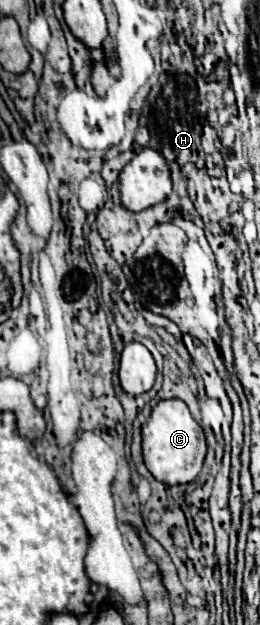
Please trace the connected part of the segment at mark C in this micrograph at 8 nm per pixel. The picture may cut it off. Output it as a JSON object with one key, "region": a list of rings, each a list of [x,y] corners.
{"region":[[[168,399],[168,401],[160,401],[152,409],[148,423],[142,427],[142,451],[148,471],[158,481],[170,487],[186,485],[192,483],[202,469],[206,457],[206,437],[202,427],[188,411],[186,403],[180,399]]]}

